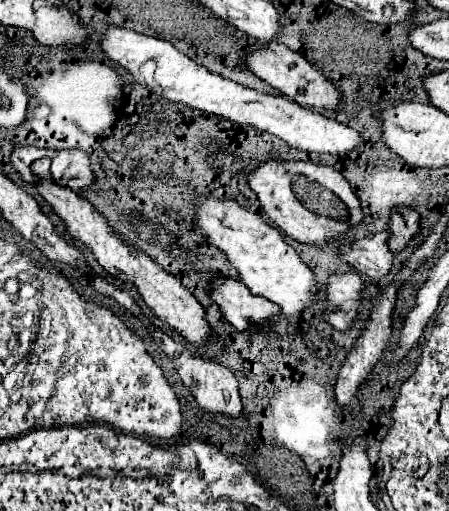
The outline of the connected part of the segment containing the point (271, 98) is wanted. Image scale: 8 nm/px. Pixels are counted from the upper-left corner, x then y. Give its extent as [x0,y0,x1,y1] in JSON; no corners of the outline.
[100,26,362,158]

